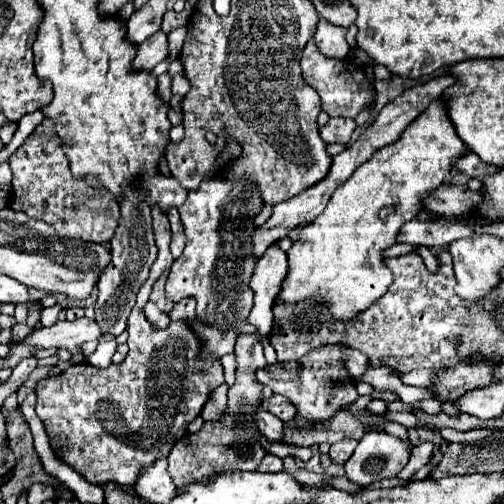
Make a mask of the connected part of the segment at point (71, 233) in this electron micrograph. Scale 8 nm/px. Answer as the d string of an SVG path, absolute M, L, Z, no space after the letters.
M44 117L44 121L26 137L22 147L10 155L8 163L14 173L10 197L10 207L14 211L24 211L28 217L48 223L62 237L94 243L108 243L112 239L118 227L120 207L108 191L96 191L84 179L72 175L52 119Z

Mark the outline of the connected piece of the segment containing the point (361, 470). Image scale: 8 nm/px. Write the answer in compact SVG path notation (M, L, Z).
M388 433L364 435L352 457L344 463L346 477L358 487L396 477L410 459L410 447Z

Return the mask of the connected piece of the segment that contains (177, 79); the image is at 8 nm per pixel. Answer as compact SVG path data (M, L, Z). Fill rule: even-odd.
M184 73L174 75L172 91L174 91L174 93L180 93L180 95L186 95L186 93L188 93L188 89L190 89L190 81L188 81L188 77L186 77Z

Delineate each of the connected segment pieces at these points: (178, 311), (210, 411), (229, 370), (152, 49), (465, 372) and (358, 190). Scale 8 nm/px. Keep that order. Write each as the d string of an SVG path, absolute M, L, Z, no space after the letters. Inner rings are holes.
M182 299L182 303L178 303L172 311L170 311L170 319L172 321L180 321L184 317L194 317L196 311L196 303L194 299Z
M222 383L220 387L216 387L214 391L210 391L210 399L208 403L202 407L202 413L200 417L204 421L214 421L214 419L220 419L220 415L224 413L226 409L226 391L228 391L228 385Z
M226 355L220 359L222 361L222 367L224 367L224 379L228 385L234 383L234 371L236 371L236 361L234 361L234 355Z
M156 31L154 35L150 35L150 39L146 39L146 43L142 43L142 47L138 47L134 67L140 71L150 71L156 63L160 63L166 57L168 57L168 33Z
M490 363L454 365L454 367L442 369L438 373L438 379L432 389L436 393L436 399L454 401L470 389L488 387L488 385L496 383L494 371L496 371L496 367L490 367Z
M440 99L432 101L430 107L406 127L396 143L382 147L372 155L370 161L358 167L350 175L350 179L332 193L324 213L300 231L298 241L294 241L294 245L288 249L288 273L276 299L284 303L300 303L312 299L316 307L326 309L336 321L354 319L370 305L374 305L388 291L394 279L392 271L384 263L384 251L398 241L398 231L402 229L402 225L414 219L420 209L424 209L424 199L442 185L442 181L452 171L452 161L464 151L466 145L456 135L454 125L446 115L444 103ZM384 207L392 207L396 211L382 219L378 213Z

